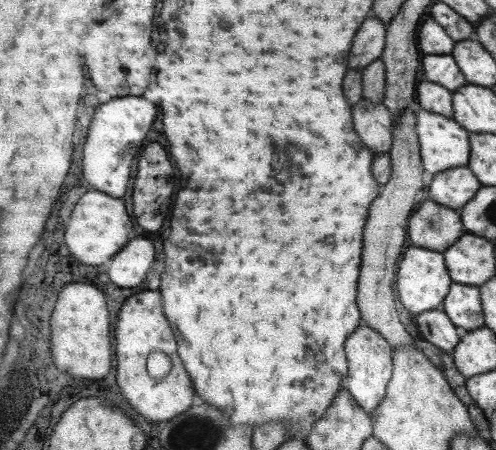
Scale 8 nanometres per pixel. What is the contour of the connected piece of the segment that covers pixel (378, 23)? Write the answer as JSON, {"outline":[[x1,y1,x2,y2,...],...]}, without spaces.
{"outline":[[370,17,366,25,362,25,362,33,358,33,354,41,354,53,350,55,350,67,360,69,368,67,373,61,380,59,385,51,385,37,388,27,380,18]]}

